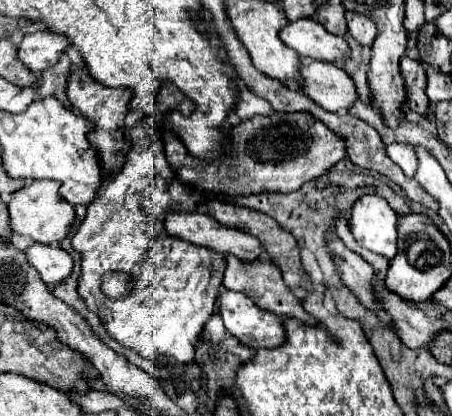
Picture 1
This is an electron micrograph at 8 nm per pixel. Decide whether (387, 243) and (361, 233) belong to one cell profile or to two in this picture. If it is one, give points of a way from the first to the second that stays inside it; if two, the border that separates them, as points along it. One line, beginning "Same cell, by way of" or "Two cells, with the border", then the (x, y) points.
Same cell, by way of (374, 238)

